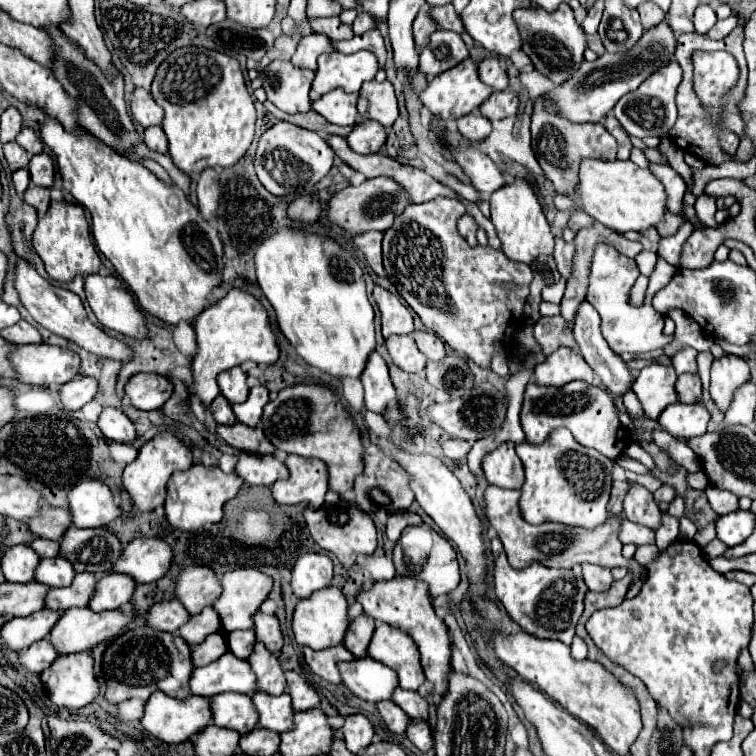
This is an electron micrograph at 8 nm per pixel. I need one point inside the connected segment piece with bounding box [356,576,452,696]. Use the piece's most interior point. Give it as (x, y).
(402, 603)

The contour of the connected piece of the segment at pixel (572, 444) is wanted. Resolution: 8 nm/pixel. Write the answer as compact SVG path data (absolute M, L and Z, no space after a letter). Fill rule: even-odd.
M564 428L552 432L548 436L548 440L544 444L518 444L516 446L516 454L524 464L524 486L522 486L522 496L520 496L520 514L524 516L524 520L528 524L542 524L542 522L558 522L558 524L566 524L572 528L598 528L606 522L608 512L608 498L610 498L610 486L612 486L612 466L614 462L606 456L602 456L600 452L596 452L594 448L586 448L582 444L578 444L572 434Z

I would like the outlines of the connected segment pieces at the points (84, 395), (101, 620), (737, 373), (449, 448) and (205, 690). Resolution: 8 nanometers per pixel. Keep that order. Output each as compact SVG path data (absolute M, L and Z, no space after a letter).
M78 376L70 382L66 382L58 390L58 396L60 396L64 410L80 410L86 402L90 402L94 398L96 388L98 388L96 380L86 378L86 376Z
M72 608L62 612L60 620L48 634L48 642L56 648L56 652L62 654L76 654L76 652L86 652L94 648L96 644L104 640L112 640L120 634L120 630L132 620L132 612L124 610L108 610L108 612L92 612L90 608Z
M732 354L714 358L710 372L710 394L716 406L720 410L726 410L732 400L732 392L748 380L750 380L750 368L744 362L744 358Z
M446 440L442 444L442 452L446 458L460 460L462 456L466 456L470 452L470 444L466 440Z
M226 652L208 666L194 668L190 676L190 692L196 696L216 696L222 692L240 692L252 696L256 692L254 672L246 660Z

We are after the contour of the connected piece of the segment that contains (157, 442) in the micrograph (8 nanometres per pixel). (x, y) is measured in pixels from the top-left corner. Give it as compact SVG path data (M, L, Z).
M160 432L152 440L148 440L140 448L136 460L126 466L126 470L122 474L122 484L124 484L124 490L130 494L130 498L134 502L134 508L138 512L152 512L152 510L156 510L164 504L166 482L170 480L170 476L178 470L184 472L190 466L192 466L192 452L178 438L174 438L172 434Z

